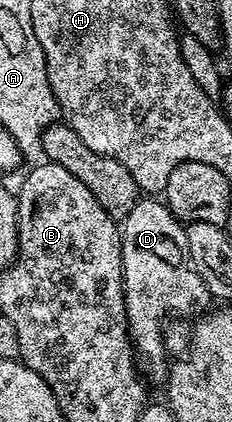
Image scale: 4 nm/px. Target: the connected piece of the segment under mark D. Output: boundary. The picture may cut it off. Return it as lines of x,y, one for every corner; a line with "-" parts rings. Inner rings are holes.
157,197
138,198
135,209
127,213
119,227
129,337
133,341
136,354
143,360
147,375
149,370
150,380
164,380
167,375
163,330
166,326
165,319
172,315
200,316
211,303
209,290
203,285
203,277
199,277
193,267
185,229
186,224
175,218

